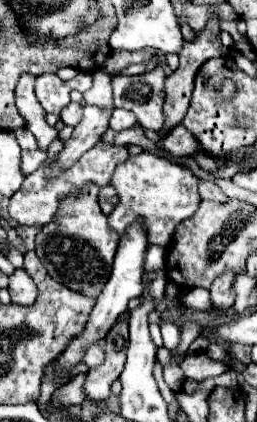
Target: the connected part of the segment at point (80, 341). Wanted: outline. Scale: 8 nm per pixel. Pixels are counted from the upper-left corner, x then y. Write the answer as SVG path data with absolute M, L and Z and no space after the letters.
M135 220L123 234L121 242L119 242L119 248L117 248L117 254L115 254L115 262L113 262L113 270L111 270L111 276L107 280L107 284L103 286L103 292L99 294L97 298L97 304L91 312L91 318L89 318L89 324L87 324L87 330L81 334L81 336L75 336L67 350L59 356L59 364L63 368L69 368L73 364L77 364L81 360L81 354L85 350L85 346L89 346L91 342L99 342L101 338L107 336L107 330L115 324L115 318L119 318L119 314L123 314L127 310L127 304L131 298L139 298L139 294L143 294L143 260L145 260L145 252L147 252L147 246L149 246L149 240L147 240L147 228L145 224L139 220Z

